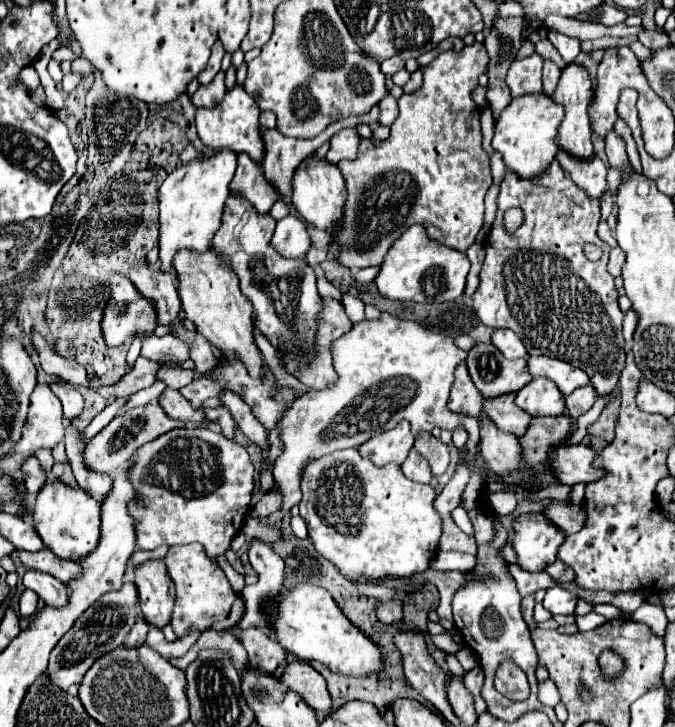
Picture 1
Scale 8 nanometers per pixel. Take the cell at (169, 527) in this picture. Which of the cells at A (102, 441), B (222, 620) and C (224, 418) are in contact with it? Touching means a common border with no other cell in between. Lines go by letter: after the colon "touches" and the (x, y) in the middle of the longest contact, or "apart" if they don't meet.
A: touches (158, 437)
B: touches (197, 542)
C: touches (224, 434)

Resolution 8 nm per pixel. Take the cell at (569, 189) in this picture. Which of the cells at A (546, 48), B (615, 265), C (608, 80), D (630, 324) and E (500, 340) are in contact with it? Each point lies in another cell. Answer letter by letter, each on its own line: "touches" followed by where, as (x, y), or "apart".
A: apart
B: touches (607, 264)
C: apart
D: touches (622, 330)
E: touches (515, 336)

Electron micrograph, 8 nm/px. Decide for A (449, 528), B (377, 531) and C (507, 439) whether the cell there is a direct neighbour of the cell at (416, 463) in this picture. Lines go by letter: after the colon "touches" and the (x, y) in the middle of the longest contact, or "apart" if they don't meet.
A: apart
B: touches (411, 479)
C: apart

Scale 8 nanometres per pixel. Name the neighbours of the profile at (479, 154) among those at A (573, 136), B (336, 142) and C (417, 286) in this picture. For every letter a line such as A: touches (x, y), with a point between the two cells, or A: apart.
A: apart
B: touches (356, 154)
C: touches (428, 237)

